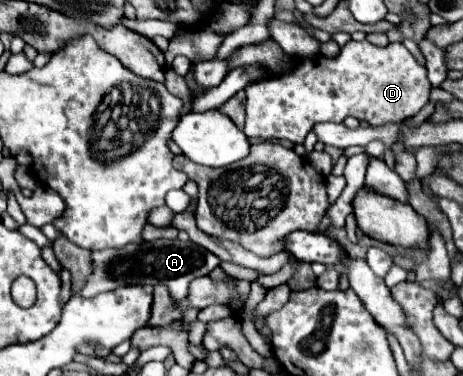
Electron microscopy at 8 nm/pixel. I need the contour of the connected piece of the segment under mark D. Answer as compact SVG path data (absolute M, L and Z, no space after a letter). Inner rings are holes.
M270 38L260 44L240 46L228 58L230 70L244 64L256 64L272 70L272 74L264 80L256 80L246 86L246 136L266 140L284 138L294 144L302 144L306 134L312 130L312 124L342 122L346 116L354 116L370 126L400 124L428 102L432 88L426 68L414 60L402 42L380 48L368 40L350 40L334 58L326 58L322 54L296 58L288 62L288 68L284 68L284 62L286 54Z

